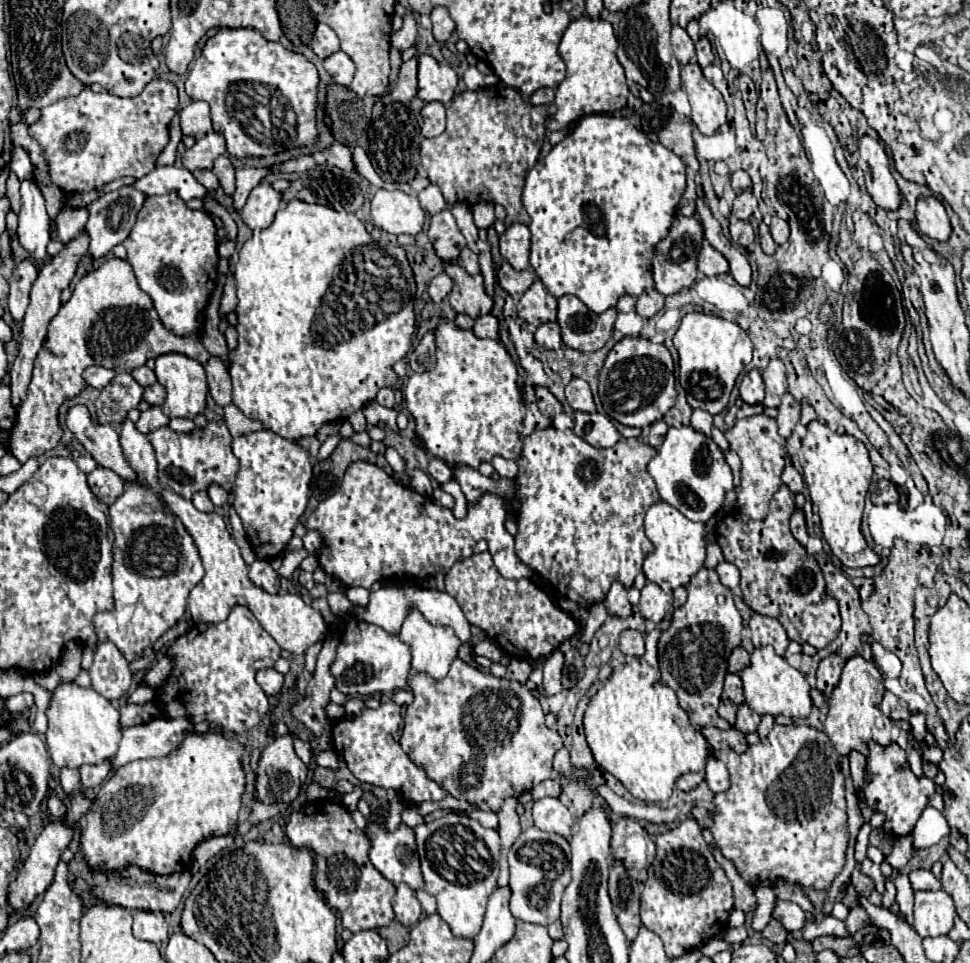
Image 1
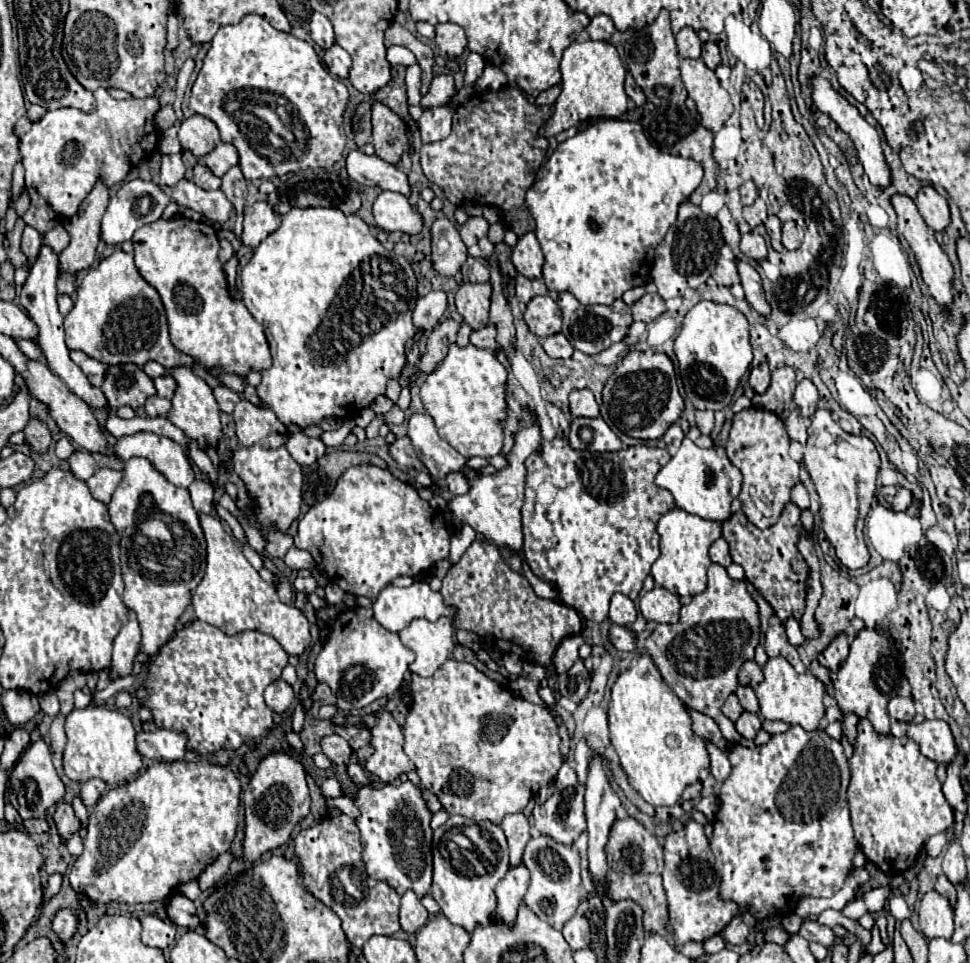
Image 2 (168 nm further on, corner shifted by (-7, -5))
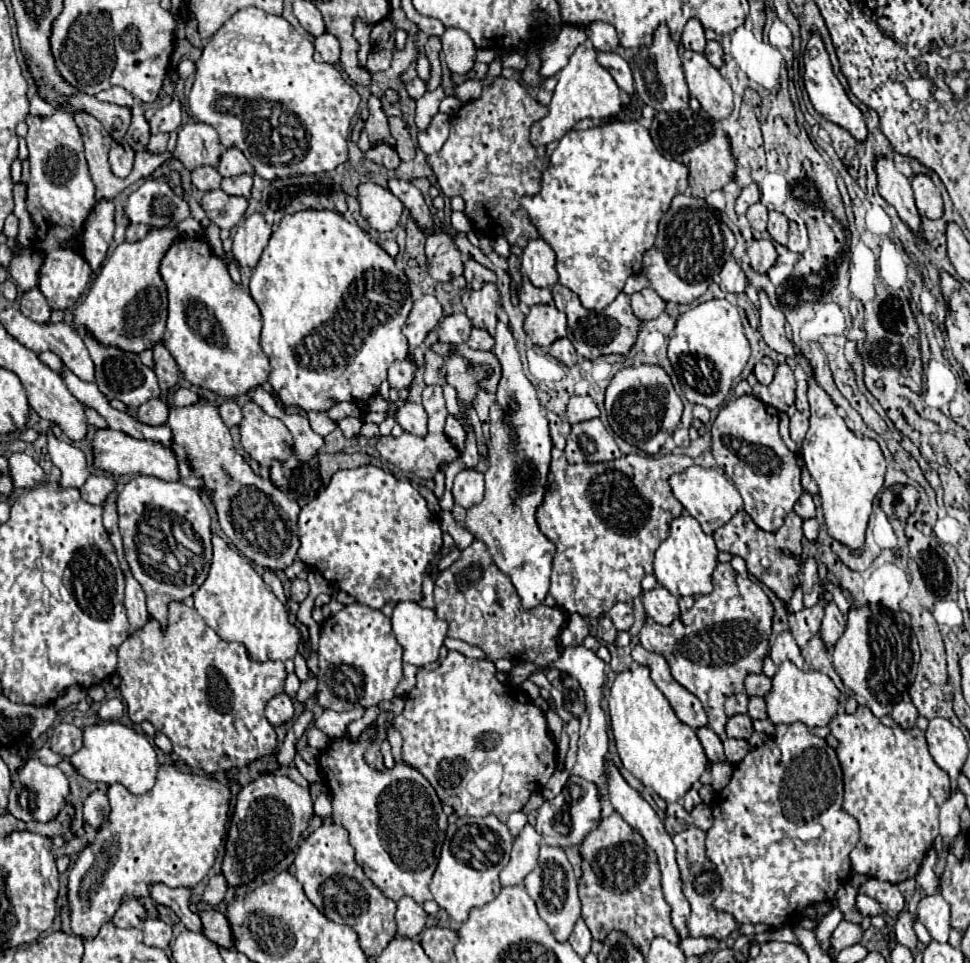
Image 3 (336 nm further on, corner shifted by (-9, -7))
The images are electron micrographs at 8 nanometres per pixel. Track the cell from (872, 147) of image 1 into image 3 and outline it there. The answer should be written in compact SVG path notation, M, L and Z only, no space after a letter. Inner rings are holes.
M817 31L811 33L809 37L809 43L807 43L807 51L805 51L805 75L803 75L803 81L805 81L805 89L809 93L809 99L813 103L813 107L829 121L841 125L843 129L847 129L857 141L863 141L867 137L867 127L865 127L865 119L859 111L857 105L851 103L851 99L847 97L843 85L839 83L839 79L835 77L833 69L831 69L831 61L829 61L829 53L825 49L825 43L821 39L821 35Z

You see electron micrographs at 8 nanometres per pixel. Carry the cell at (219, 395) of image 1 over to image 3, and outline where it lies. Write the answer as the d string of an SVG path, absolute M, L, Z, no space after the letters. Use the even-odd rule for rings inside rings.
M225 401L223 405L219 405L219 415L223 419L223 423L227 427L233 427L233 425L239 425L243 415L241 415L241 407L235 403L235 401Z

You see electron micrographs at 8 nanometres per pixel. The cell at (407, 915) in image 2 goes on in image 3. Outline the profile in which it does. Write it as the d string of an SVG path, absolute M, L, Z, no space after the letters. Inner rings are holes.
M403 897L397 901L397 913L395 913L395 921L397 921L397 933L403 937L417 937L425 925L427 925L427 913L425 909L415 903L411 897Z

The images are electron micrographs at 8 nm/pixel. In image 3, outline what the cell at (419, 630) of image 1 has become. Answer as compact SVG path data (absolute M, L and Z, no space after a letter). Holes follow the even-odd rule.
M399 601L391 615L391 625L397 643L403 647L403 661L423 667L427 663L437 661L439 649L443 647L443 639L447 637L447 623L435 615L433 609L423 609L413 601Z

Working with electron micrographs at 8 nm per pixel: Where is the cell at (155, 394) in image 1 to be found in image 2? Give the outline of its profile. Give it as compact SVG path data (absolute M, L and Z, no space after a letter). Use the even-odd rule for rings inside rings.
M153 395L147 399L145 403L145 411L149 417L157 417L157 415L167 415L169 413L169 407L171 407L171 401L165 399L165 397L159 397L159 395Z

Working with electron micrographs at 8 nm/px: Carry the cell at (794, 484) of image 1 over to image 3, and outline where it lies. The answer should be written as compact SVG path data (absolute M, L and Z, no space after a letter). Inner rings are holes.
M803 493L803 495L799 497L799 501L795 503L793 511L795 511L801 519L811 519L811 517L815 517L815 503L813 503L813 497L811 497L809 493Z

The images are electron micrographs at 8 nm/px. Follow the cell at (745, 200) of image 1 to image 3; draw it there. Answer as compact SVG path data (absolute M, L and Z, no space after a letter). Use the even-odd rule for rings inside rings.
M757 202L748 208L746 217L751 221L754 228L763 231L767 225L768 209L762 203Z

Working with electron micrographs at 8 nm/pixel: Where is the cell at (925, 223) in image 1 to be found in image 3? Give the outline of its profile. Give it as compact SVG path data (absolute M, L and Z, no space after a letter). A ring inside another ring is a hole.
M915 175L911 179L911 187L919 213L927 215L929 219L939 219L943 215L943 199L935 183L927 175Z

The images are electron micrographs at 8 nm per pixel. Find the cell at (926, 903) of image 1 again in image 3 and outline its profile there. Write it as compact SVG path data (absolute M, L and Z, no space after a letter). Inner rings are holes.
M937 893L931 897L923 897L919 903L919 921L927 927L931 937L939 943L947 943L951 923L949 923L949 903Z

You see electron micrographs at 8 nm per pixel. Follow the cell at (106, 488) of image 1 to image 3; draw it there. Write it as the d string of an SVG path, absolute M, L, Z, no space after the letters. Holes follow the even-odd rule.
M91 475L79 489L83 501L91 505L103 505L107 495L115 489L115 479L109 475Z

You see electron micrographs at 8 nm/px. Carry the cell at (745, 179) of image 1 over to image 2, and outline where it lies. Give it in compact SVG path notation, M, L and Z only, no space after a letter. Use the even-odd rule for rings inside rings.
M749 179L749 181L745 181L745 183L741 185L741 203L743 203L743 205L751 205L755 199L757 199L757 187L755 187L755 183Z

